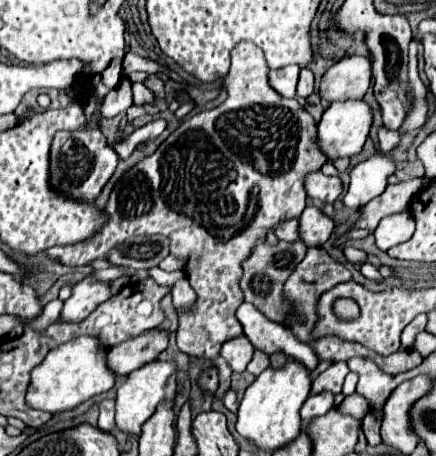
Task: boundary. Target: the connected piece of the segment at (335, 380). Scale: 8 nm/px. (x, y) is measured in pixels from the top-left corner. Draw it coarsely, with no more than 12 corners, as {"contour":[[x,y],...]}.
{"contour":[[334,362],[312,384],[312,394],[342,390],[346,362]]}

